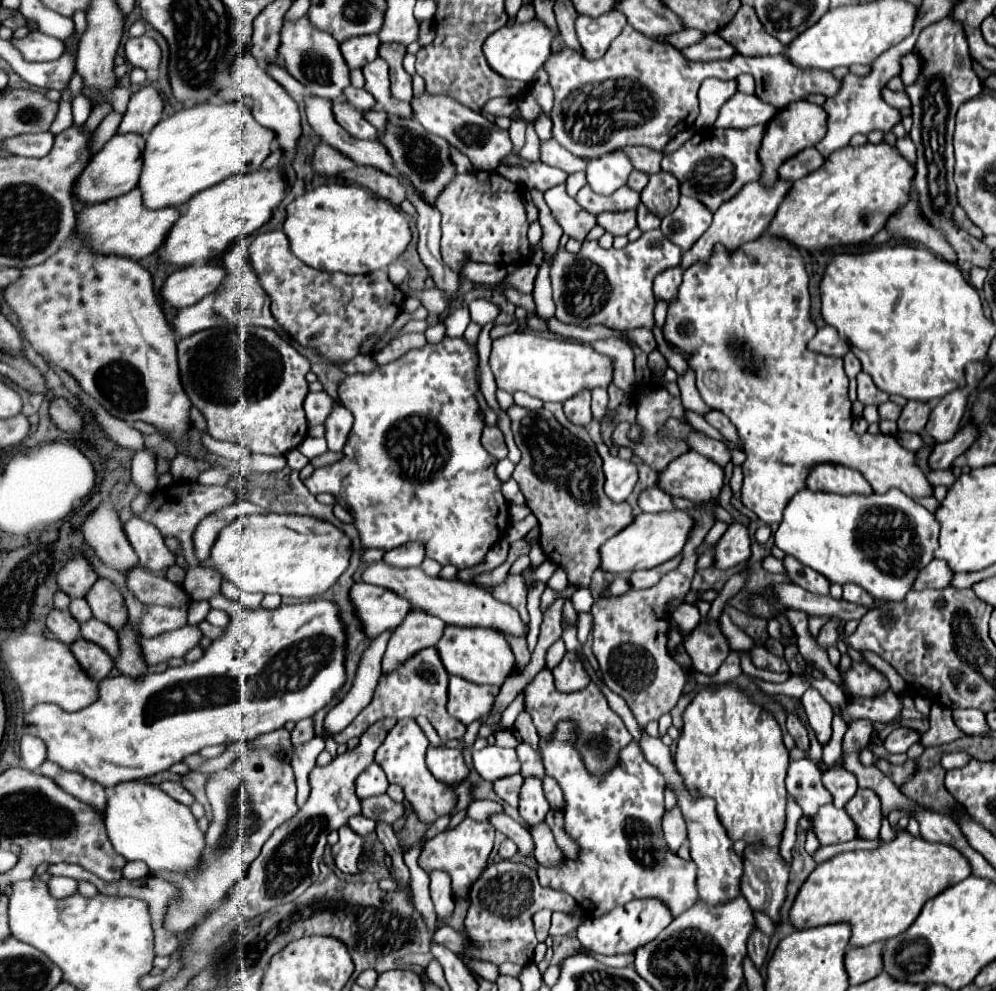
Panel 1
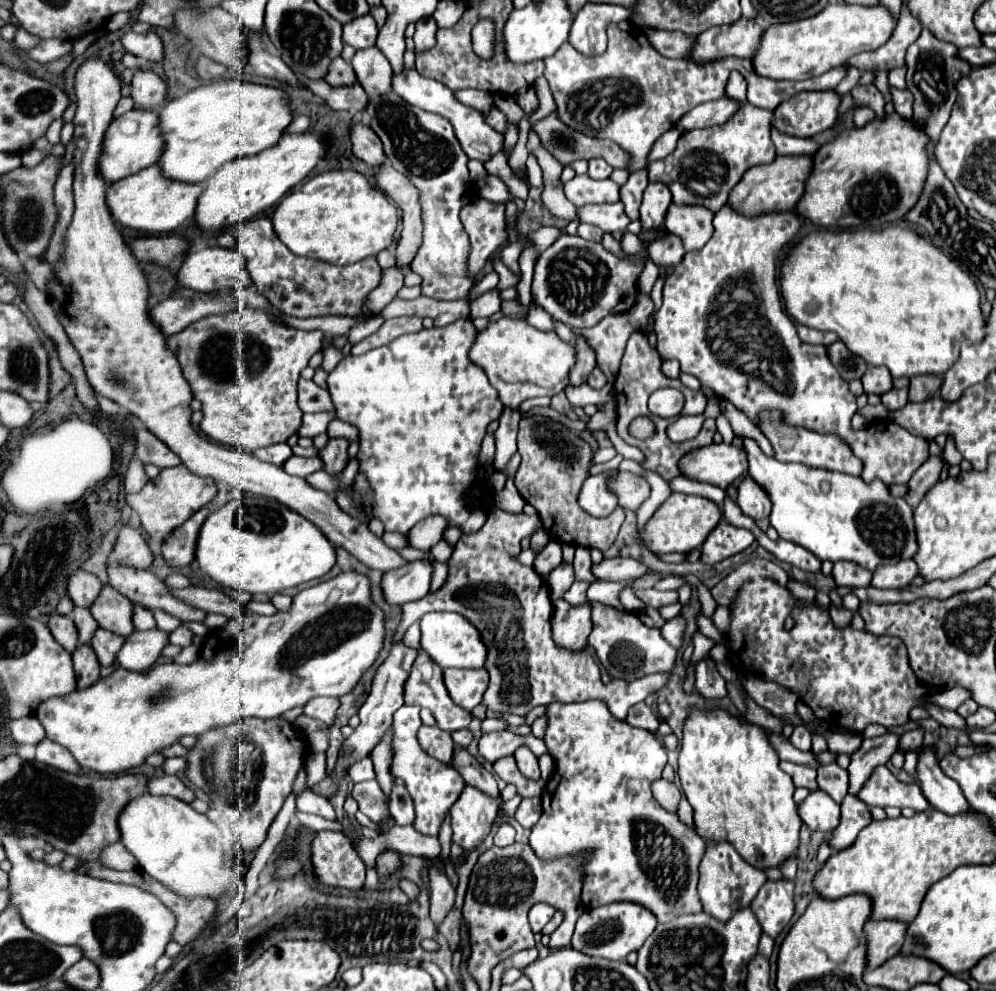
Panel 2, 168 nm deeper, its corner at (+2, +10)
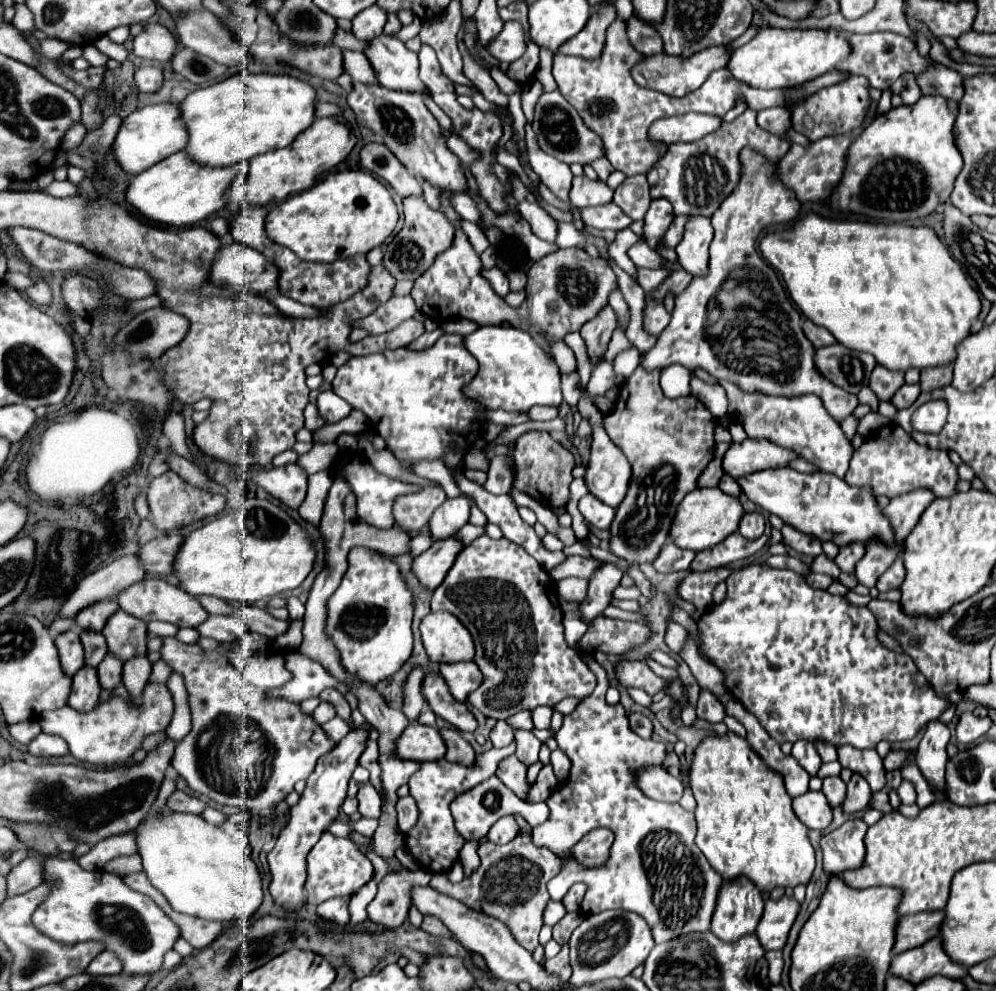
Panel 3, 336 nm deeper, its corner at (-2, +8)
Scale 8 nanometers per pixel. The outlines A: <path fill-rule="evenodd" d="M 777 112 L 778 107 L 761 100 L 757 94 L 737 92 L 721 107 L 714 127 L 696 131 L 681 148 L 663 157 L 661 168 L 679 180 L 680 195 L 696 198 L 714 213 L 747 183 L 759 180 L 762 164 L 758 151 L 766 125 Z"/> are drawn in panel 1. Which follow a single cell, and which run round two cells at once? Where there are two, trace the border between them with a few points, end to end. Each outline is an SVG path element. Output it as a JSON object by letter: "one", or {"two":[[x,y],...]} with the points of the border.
{"A":{"two":[[765,125],[757,123],[744,128],[714,127]]}}

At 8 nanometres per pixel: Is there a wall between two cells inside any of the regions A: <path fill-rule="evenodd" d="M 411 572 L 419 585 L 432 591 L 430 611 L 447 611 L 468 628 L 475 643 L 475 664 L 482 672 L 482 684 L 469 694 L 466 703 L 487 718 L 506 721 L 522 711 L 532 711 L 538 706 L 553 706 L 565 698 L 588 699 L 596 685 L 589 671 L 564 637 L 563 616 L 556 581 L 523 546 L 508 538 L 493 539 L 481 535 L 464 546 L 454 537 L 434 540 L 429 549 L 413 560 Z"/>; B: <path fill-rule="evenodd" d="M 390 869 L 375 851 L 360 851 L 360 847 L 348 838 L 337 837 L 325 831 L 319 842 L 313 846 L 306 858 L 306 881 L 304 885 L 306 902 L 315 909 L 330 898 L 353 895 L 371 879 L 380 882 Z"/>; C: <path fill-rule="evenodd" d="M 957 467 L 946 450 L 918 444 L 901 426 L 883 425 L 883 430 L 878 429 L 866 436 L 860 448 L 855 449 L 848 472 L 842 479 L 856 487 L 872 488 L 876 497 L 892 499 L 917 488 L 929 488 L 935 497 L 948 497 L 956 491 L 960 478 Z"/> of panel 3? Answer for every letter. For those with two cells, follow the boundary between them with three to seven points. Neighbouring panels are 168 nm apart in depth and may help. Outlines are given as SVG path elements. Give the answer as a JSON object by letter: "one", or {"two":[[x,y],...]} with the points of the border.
{"A":{"two":[[464,546],[457,553],[456,558],[440,584],[432,591]]},"B":{"two":[[366,852],[366,858],[373,867],[374,878]]},"C":"one"}

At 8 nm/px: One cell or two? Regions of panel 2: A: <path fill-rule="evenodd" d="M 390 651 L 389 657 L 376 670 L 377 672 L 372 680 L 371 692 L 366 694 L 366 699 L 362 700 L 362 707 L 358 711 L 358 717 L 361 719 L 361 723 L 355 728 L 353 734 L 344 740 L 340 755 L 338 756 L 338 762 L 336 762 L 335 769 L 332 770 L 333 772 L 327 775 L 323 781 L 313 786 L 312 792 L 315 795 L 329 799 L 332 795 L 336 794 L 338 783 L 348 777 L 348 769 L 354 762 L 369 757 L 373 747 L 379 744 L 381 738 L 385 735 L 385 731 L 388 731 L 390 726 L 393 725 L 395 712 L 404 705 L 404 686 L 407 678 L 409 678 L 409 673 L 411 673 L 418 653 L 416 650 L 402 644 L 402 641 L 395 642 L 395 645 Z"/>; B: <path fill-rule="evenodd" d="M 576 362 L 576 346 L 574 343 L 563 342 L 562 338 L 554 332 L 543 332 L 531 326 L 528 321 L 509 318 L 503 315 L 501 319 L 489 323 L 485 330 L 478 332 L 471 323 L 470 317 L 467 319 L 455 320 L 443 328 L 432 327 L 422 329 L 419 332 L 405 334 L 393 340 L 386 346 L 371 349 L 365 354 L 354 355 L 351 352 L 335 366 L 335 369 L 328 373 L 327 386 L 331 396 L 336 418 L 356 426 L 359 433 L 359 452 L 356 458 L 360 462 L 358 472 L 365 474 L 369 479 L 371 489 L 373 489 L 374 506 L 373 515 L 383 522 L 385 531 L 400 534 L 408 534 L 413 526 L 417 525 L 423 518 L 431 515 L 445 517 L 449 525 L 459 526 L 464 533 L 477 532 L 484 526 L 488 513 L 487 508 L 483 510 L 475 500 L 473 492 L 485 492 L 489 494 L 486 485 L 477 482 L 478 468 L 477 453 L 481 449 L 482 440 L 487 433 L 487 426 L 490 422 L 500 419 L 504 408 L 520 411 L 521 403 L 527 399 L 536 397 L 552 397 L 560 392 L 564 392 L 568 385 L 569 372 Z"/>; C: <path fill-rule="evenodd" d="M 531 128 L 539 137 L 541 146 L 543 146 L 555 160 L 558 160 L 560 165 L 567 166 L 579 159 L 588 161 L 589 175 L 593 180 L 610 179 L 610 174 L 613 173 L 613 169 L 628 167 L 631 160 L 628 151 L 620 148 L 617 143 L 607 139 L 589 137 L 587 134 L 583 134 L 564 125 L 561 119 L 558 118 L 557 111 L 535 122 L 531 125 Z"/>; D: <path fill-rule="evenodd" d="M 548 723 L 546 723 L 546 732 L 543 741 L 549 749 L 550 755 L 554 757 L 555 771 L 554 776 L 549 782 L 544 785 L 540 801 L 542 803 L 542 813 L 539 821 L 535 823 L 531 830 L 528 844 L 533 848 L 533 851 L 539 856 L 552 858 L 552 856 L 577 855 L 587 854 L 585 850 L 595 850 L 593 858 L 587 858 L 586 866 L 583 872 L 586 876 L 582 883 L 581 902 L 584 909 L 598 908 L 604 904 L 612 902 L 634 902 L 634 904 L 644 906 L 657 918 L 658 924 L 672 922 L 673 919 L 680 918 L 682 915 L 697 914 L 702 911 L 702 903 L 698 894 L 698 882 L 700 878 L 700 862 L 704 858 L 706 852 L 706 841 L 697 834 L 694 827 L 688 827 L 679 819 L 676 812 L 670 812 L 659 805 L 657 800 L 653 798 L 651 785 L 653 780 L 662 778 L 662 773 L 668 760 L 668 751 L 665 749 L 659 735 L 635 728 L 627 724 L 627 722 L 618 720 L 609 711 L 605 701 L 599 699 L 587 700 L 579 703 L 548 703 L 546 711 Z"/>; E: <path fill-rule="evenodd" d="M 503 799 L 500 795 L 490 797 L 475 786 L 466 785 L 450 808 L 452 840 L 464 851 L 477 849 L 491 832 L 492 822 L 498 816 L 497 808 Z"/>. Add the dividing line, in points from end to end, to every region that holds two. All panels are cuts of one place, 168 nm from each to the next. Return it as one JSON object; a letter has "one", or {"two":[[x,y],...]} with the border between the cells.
{"A":"one","B":{"two":[[478,332],[468,349],[468,358],[481,368],[496,392],[496,397],[504,407]]},"C":{"two":[[588,161],[594,157],[602,157],[613,168]]},"D":"one","E":"one"}

